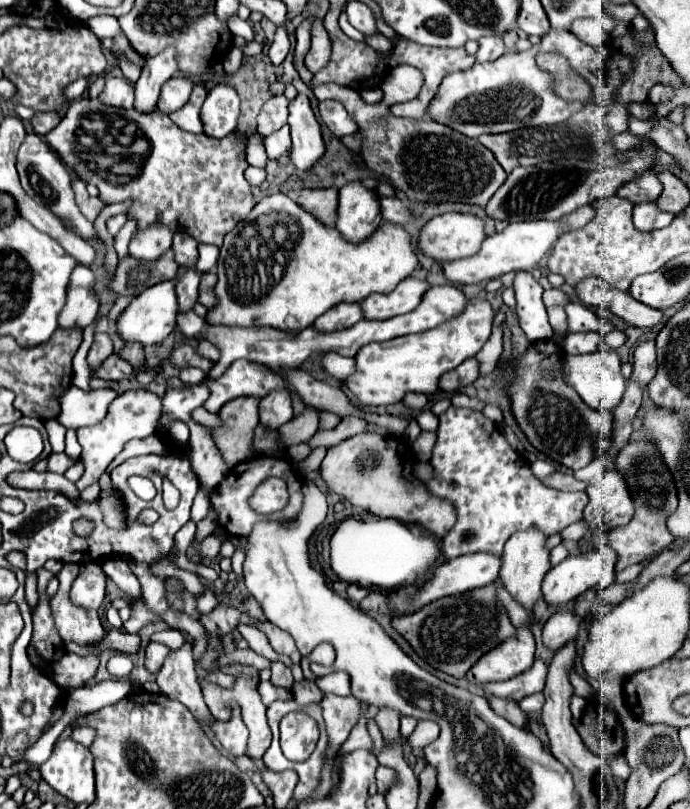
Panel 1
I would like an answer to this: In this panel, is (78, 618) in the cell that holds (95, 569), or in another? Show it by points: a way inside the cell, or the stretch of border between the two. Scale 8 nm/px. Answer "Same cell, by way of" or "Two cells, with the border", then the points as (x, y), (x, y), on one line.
Two cells, with the border (80, 563), (80, 570), (71, 586), (69, 598), (79, 608), (97, 610)

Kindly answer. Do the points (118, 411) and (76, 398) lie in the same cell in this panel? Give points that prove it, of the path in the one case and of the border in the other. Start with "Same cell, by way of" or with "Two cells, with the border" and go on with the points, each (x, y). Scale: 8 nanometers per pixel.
Two cells, with the border (76, 431), (79, 428), (94, 426), (95, 424), (101, 422), (101, 420), (103, 420), (103, 418), (107, 415), (109, 405), (118, 395)

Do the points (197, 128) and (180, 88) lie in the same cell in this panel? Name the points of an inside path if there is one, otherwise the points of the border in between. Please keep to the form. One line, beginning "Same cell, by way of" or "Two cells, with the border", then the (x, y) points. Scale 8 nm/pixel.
Two cells, with the border (169, 115), (179, 110), (179, 108), (182, 108), (189, 101), (195, 82)

